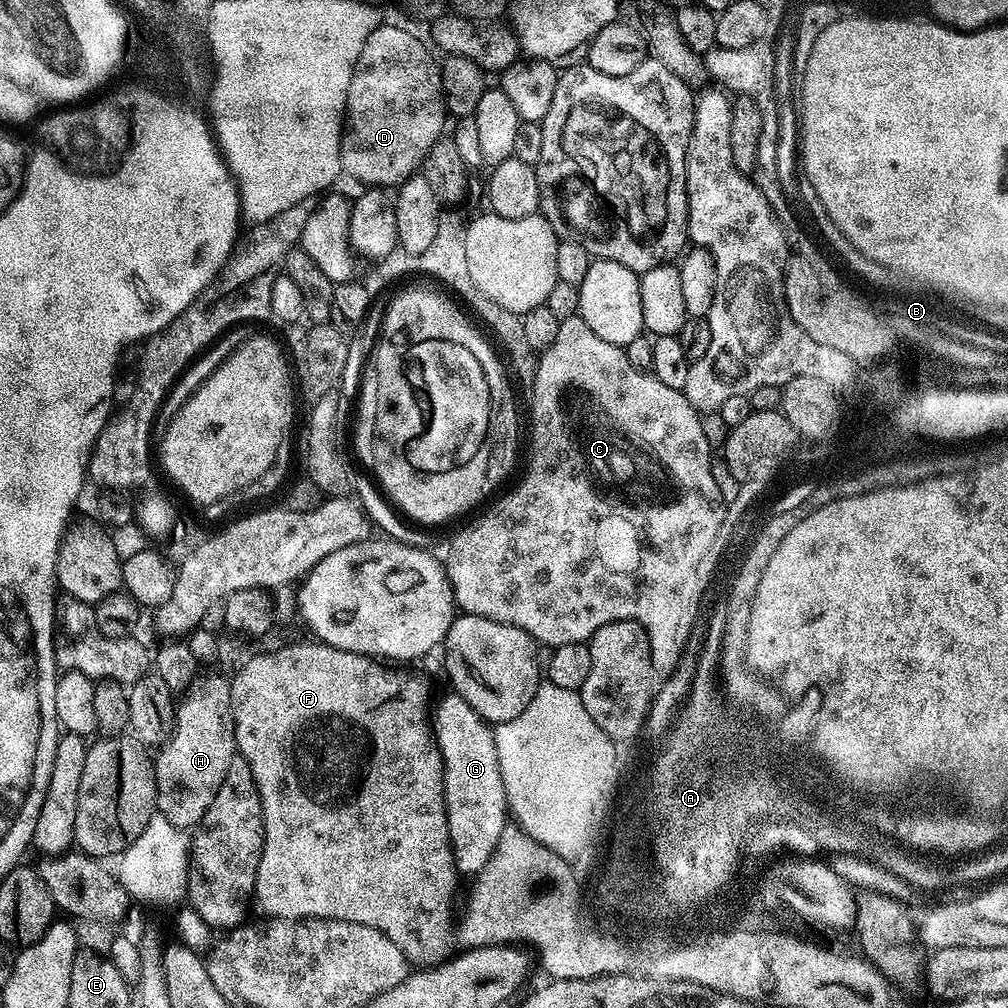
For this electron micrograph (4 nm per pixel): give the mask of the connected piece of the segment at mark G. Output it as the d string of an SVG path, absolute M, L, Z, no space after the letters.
M449 694L436 704L430 731L440 750L444 810L448 814L448 842L457 873L478 874L494 854L500 835L509 823L509 809L499 773L495 734L461 696Z

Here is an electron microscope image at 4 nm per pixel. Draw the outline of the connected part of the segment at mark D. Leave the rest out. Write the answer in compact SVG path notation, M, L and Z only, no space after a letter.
M390 26L383 31L377 31L362 45L362 54L358 54L358 62L354 66L354 78L350 78L350 90L348 91L348 111L346 113L346 131L340 140L340 166L345 173L348 172L356 180L361 180L364 186L399 186L408 180L411 176L417 175L421 171L421 164L429 153L430 148L434 146L435 140L445 135L444 116L446 109L444 107L444 91L442 90L442 78L440 77L440 64L438 60L428 53L429 45L419 40L414 33L407 27L397 30Z

